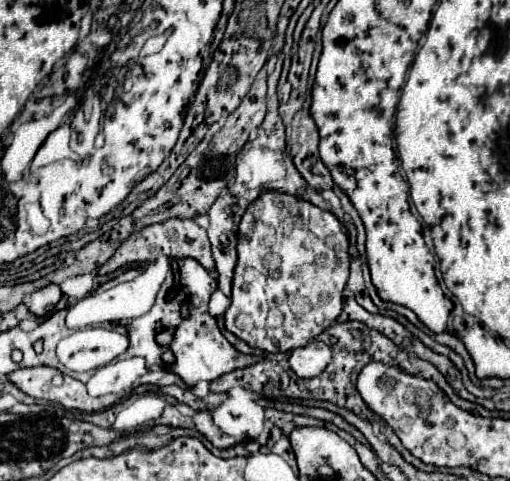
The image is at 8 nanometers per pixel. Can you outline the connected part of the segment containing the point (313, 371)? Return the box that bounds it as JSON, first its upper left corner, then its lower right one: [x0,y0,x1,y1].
[289,340,331,378]

